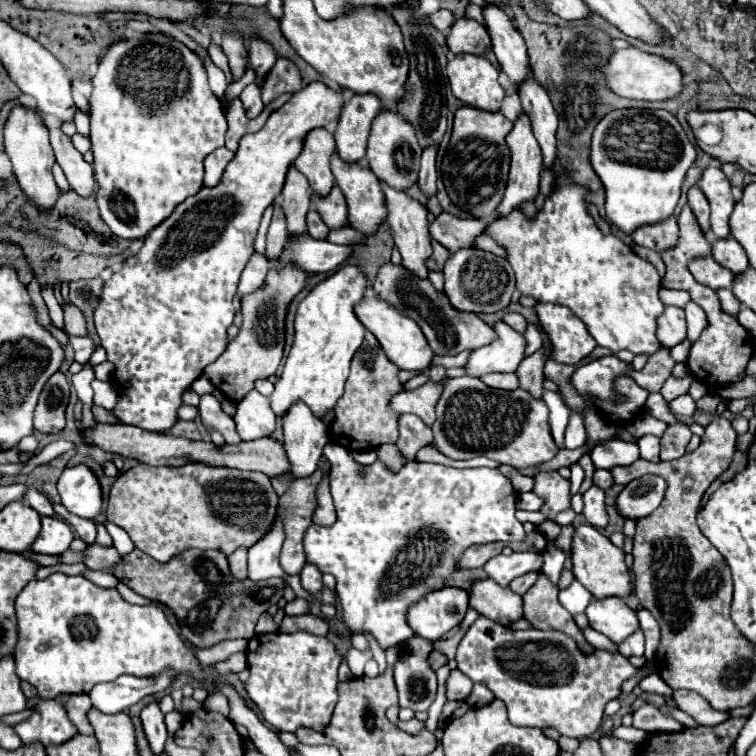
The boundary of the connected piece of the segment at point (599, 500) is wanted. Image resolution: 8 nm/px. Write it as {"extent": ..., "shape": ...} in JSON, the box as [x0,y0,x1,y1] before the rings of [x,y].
{"extent":[583,487,609,529],"shape":[[[591,487],[587,493],[583,493],[583,501],[585,501],[585,507],[583,507],[583,515],[585,515],[585,521],[597,529],[605,527],[609,517],[607,517],[607,511],[605,511],[605,493],[603,489],[599,487]]]}

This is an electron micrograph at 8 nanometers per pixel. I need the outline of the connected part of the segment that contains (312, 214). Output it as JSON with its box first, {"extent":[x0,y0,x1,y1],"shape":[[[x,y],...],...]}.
{"extent":[307,209,329,239],"shape":[[[311,209],[307,215],[307,227],[309,227],[309,235],[315,239],[327,239],[329,235],[329,227],[323,223],[321,215],[315,209]]]}

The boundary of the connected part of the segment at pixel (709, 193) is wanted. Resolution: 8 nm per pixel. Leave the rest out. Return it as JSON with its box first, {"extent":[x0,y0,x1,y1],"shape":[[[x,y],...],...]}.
{"extent":[697,167,735,239],"shape":[[[707,167],[697,185],[711,205],[711,231],[719,239],[729,237],[729,215],[735,207],[729,179],[721,169]]]}

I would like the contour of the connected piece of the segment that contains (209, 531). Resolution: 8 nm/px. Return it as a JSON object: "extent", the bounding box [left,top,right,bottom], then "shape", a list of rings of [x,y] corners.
{"extent":[107,463,277,563],"shape":[[[187,463],[183,467],[151,467],[135,465],[129,471],[123,471],[115,479],[109,491],[107,519],[123,527],[137,549],[151,555],[153,559],[165,563],[173,555],[197,547],[197,549],[215,549],[223,555],[231,555],[239,547],[253,547],[263,533],[273,527],[277,517],[277,493],[271,487],[271,481],[263,473],[227,469],[227,467],[207,467],[203,463]]]}

